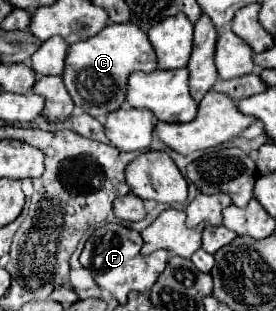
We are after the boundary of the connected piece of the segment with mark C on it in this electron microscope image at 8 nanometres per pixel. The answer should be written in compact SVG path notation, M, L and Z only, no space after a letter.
M110 23L98 35L70 45L70 53L66 53L66 69L62 73L62 81L76 107L92 117L106 117L110 111L124 107L128 75L132 71L150 73L154 69L156 53L146 33L132 23Z

